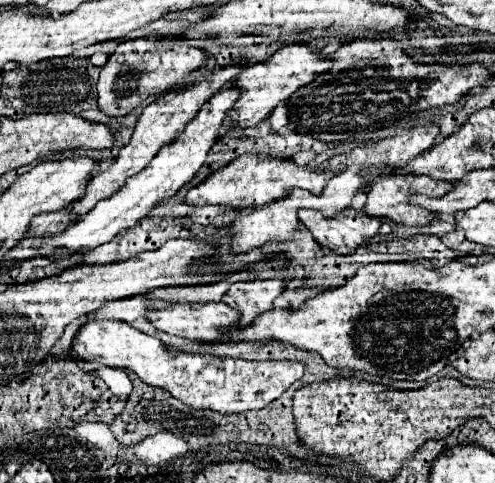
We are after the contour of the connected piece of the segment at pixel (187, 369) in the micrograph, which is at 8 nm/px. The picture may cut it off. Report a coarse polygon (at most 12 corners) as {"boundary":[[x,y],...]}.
{"boundary":[[88,320],[80,360],[126,368],[194,410],[268,406],[302,362],[178,352],[122,320]]}

